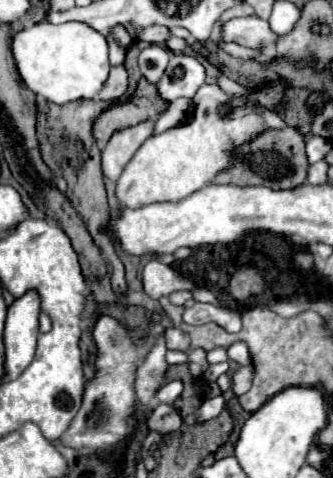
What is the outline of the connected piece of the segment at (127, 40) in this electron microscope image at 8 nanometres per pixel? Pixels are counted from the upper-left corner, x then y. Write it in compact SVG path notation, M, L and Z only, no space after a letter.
M115 25L113 29L109 29L109 33L121 43L121 47L123 49L127 49L129 45L131 45L131 37L129 37L129 33L125 31L125 27L121 27L121 25Z

